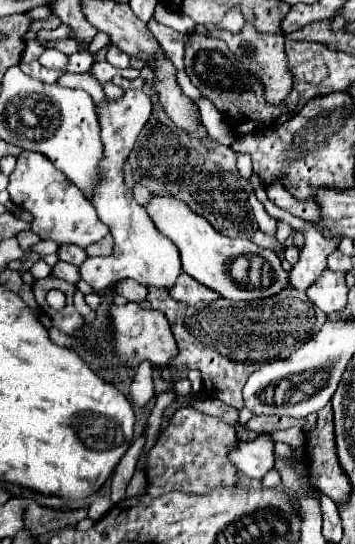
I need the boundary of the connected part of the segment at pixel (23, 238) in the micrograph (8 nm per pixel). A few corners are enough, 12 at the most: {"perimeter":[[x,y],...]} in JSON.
{"perimeter":[[31,230],[19,232],[17,242],[25,252],[39,242]]}

